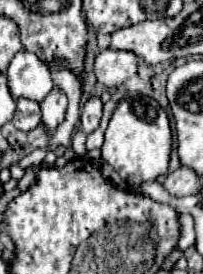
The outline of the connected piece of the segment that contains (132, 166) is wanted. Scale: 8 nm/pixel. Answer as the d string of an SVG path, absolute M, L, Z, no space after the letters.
M135 96L123 98L115 108L103 142L103 160L111 164L123 180L131 184L157 180L159 176L167 174L169 170L169 156L173 150L173 136L171 126L165 110L151 98Z

